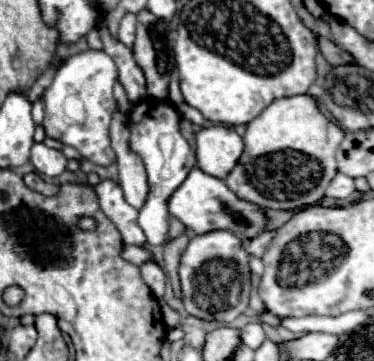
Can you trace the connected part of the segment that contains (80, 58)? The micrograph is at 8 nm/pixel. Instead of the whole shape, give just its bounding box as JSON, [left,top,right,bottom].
[44,51,118,167]

